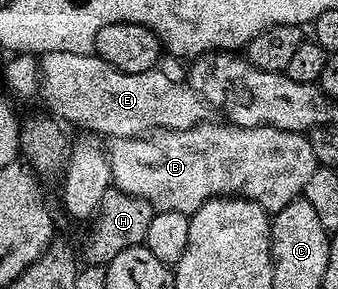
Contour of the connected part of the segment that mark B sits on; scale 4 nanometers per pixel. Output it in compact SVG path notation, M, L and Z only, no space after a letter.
M205 121L185 131L157 131L135 139L112 139L107 152L114 186L122 193L142 197L156 211L177 211L189 217L206 201L221 197L249 199L263 211L275 213L303 196L306 181L318 166L307 134L219 122Z

